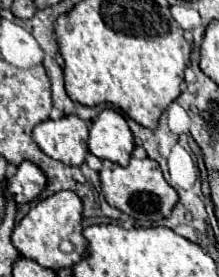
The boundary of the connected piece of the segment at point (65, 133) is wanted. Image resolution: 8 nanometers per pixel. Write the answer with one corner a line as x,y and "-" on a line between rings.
64,115
58,121
46,119
34,127
34,141
52,159
82,165
88,153
88,125
78,115

